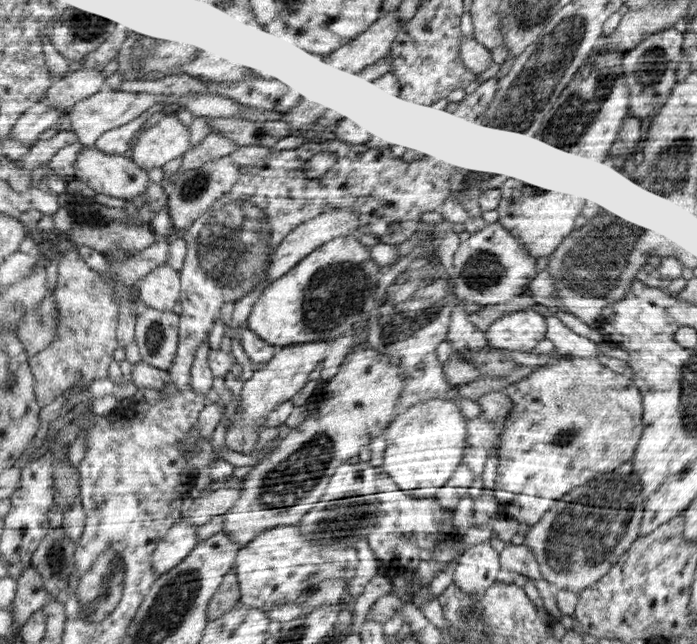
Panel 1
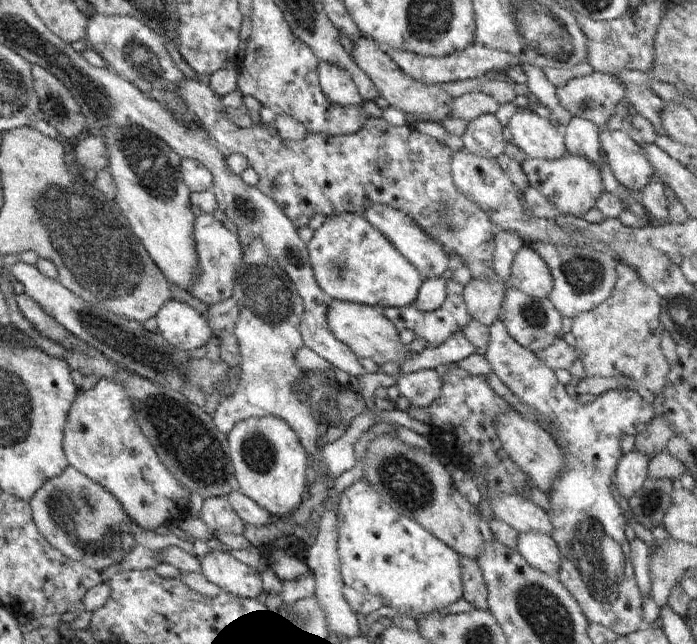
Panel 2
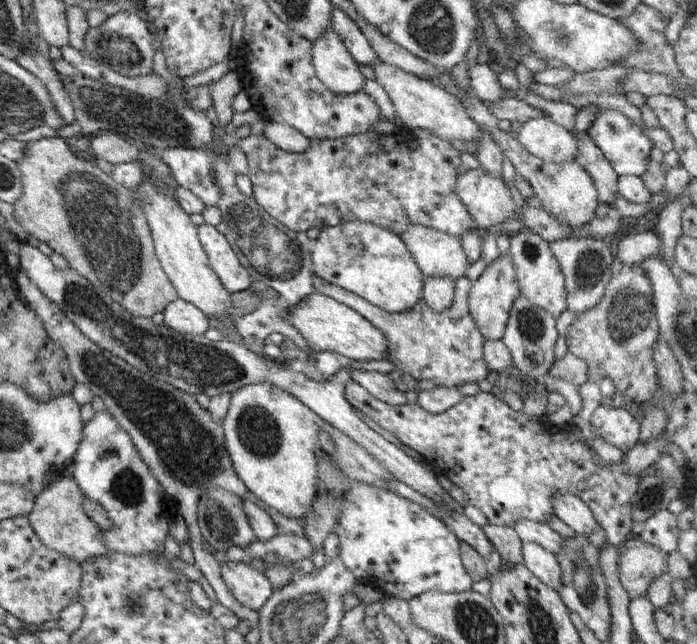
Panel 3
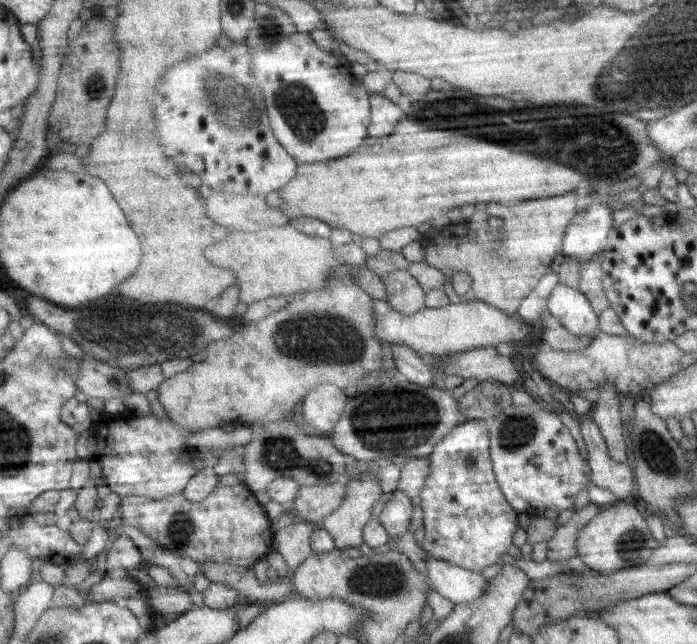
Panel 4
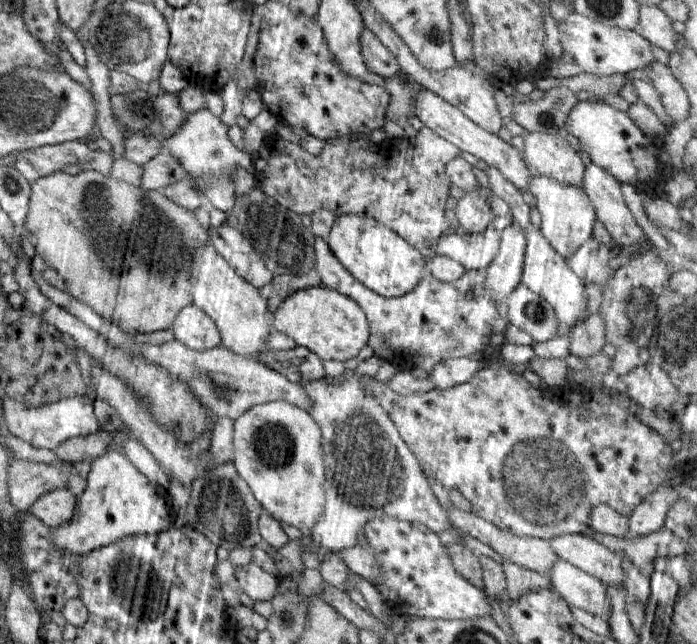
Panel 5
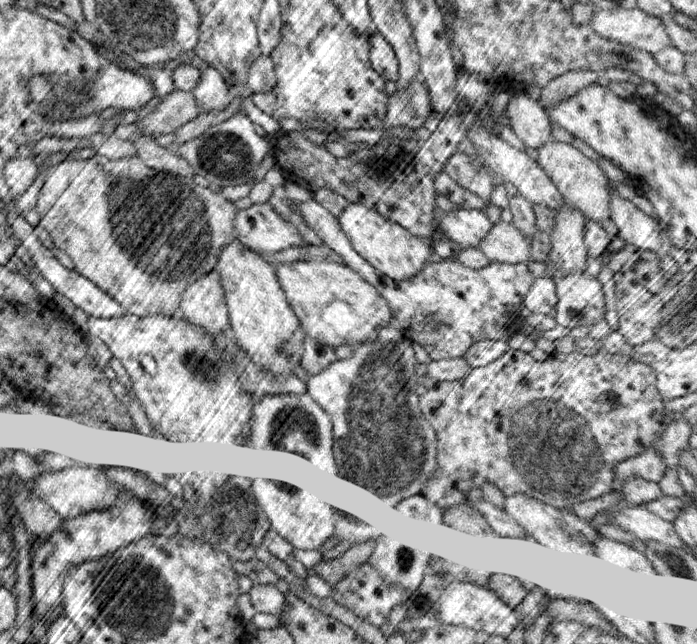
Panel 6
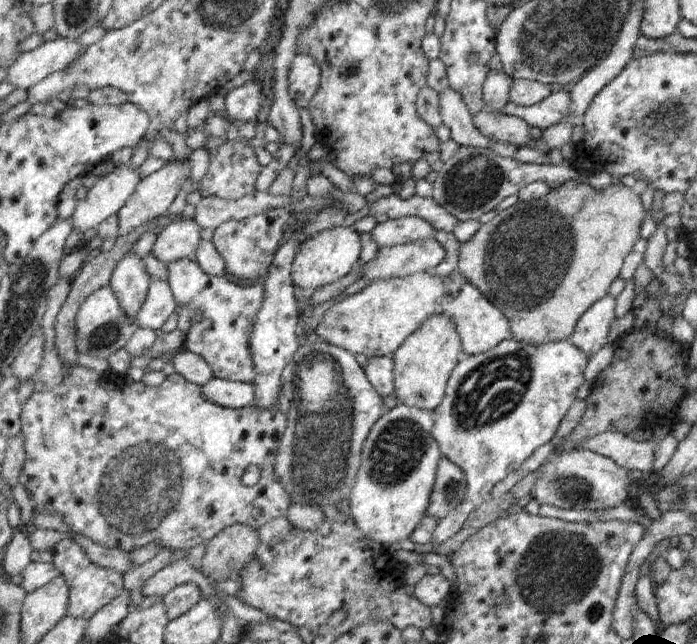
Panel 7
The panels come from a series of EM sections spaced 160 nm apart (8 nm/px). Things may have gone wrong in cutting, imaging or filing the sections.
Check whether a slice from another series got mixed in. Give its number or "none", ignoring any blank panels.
4

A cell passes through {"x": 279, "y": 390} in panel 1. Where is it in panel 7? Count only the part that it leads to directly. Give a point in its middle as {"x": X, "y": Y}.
{"x": 374, "y": 322}

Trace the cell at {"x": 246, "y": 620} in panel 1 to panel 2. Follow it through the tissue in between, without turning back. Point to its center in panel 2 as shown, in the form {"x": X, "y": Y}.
{"x": 473, "y": 641}

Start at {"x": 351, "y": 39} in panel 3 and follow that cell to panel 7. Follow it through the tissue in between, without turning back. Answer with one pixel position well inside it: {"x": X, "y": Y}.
{"x": 303, "y": 77}

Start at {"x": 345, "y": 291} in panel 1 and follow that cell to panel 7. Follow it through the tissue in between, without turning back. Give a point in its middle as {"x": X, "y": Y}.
{"x": 320, "y": 260}

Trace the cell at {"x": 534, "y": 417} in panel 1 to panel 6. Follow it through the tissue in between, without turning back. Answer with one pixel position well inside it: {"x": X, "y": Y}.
{"x": 93, "y": 536}

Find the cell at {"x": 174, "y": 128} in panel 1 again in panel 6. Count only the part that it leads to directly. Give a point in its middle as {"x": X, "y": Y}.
{"x": 585, "y": 185}

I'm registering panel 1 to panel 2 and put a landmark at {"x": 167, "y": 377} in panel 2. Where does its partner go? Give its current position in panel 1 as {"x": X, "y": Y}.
{"x": 529, "y": 368}

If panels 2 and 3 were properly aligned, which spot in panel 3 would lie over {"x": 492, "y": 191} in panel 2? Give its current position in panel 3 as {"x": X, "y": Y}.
{"x": 493, "y": 188}

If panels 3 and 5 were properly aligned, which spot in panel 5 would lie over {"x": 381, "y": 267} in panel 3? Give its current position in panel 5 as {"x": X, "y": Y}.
{"x": 383, "y": 259}

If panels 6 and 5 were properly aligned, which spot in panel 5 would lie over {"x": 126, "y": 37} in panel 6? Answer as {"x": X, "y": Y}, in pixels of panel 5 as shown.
{"x": 115, "y": 59}

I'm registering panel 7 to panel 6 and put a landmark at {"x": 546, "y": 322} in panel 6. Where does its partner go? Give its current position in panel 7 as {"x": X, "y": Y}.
{"x": 154, "y": 338}

